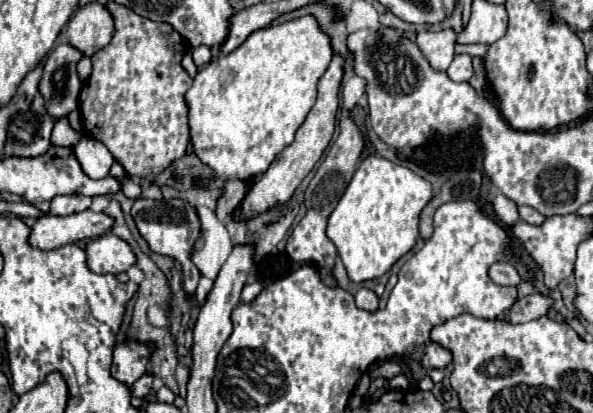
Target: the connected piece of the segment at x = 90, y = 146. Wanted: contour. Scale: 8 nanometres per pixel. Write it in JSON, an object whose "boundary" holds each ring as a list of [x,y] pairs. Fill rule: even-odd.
{"boundary":[[[81,135],[73,153],[75,153],[81,169],[91,179],[101,179],[101,177],[109,175],[109,169],[113,165],[113,155],[101,141],[97,141],[89,135]]]}

